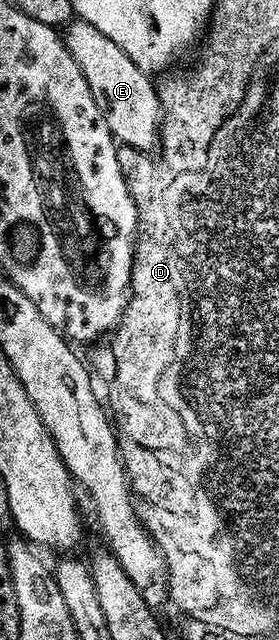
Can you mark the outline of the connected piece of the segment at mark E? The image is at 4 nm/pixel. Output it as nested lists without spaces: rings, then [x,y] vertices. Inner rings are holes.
[[[72,20],[66,26],[65,40],[67,50],[73,59],[77,59],[77,67],[81,67],[81,75],[85,75],[89,91],[93,91],[93,99],[101,115],[105,115],[105,123],[116,142],[134,149],[154,150],[161,141],[161,110],[156,82],[137,67],[137,63],[113,43],[113,39],[101,35],[98,25]]]

